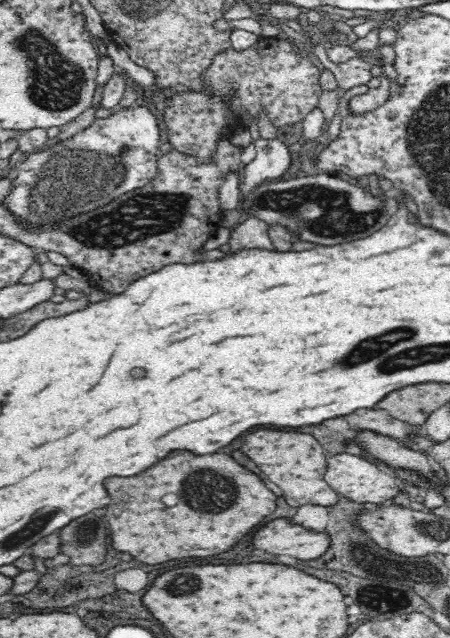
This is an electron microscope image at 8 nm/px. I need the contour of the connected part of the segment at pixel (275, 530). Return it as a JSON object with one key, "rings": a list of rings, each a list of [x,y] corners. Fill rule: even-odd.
{"rings":[[[287,519],[269,521],[253,537],[255,549],[263,549],[273,555],[291,555],[295,559],[313,559],[321,557],[329,549],[329,535],[309,531],[301,525],[293,525]]]}

